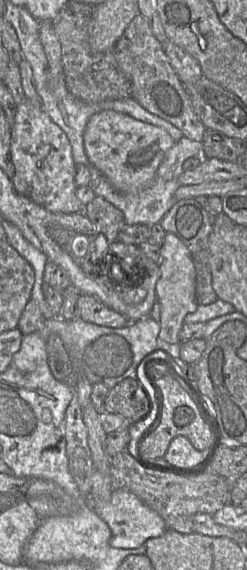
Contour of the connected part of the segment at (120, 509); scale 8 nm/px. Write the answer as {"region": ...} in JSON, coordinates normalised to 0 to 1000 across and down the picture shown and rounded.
{"region":[[[502,856],[457,860],[445,877],[417,888],[377,889],[377,896],[441,923],[445,956],[462,961],[547,963],[587,954],[599,946],[648,942],[676,932],[656,907]]]}

